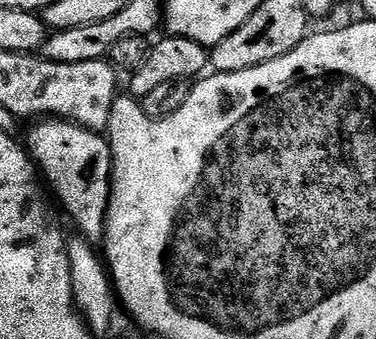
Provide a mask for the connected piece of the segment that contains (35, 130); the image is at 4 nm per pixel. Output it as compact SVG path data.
M45 117L28 131L26 150L43 182L52 186L58 202L72 218L79 234L89 241L104 237L104 220L108 215L108 194L112 191L112 149L103 134L88 131L66 119Z

